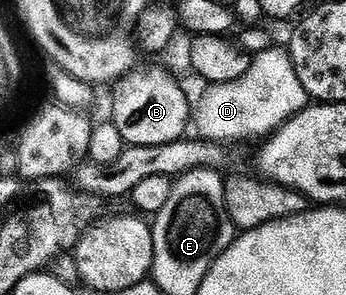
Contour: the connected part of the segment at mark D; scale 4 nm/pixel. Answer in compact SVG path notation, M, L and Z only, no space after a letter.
M281 47L264 50L253 56L250 67L242 77L231 82L209 84L192 109L192 125L201 138L218 142L229 142L228 139L248 139L250 137L266 137L282 127L293 115L298 115L306 106L310 98L300 77L296 74L294 62L290 59L289 52Z

